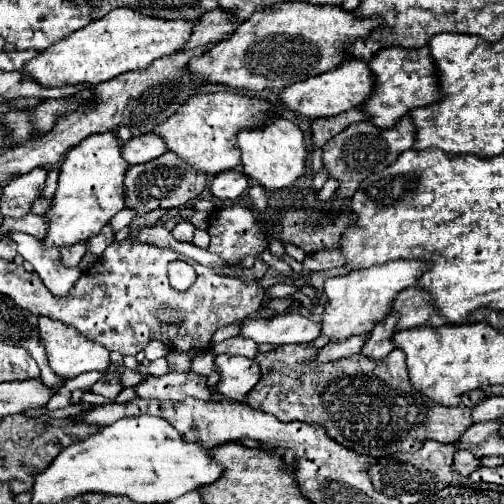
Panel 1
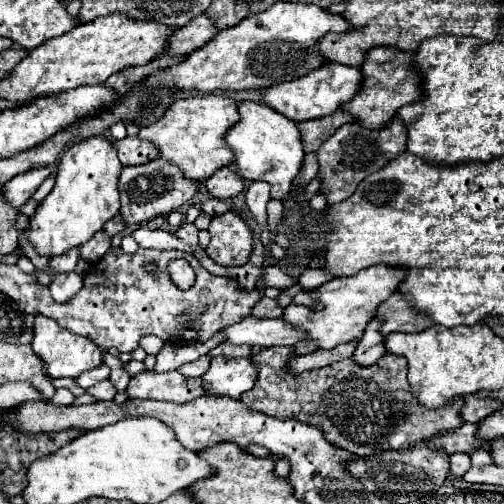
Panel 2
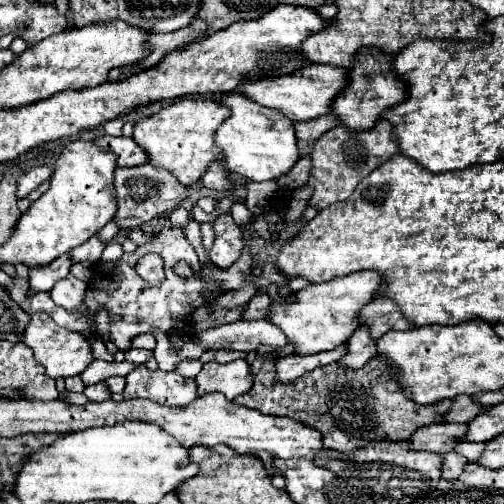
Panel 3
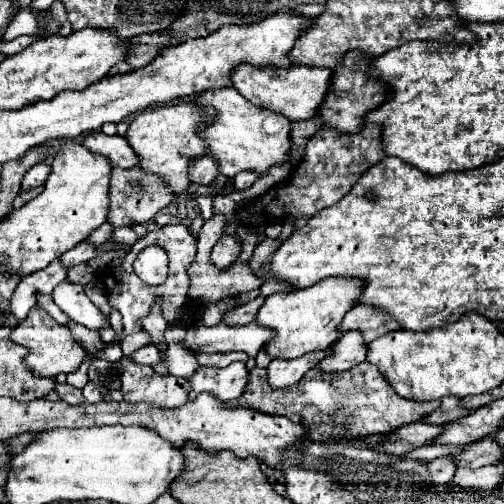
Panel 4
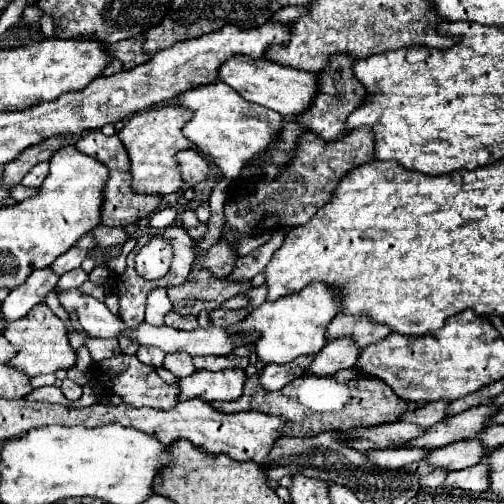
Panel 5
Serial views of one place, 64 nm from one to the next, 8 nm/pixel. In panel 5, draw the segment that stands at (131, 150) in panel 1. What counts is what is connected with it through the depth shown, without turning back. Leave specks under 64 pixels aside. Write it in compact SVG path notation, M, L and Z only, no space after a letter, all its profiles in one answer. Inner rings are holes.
M90 130L76 142L76 148L102 162L108 170L128 170L128 154L120 140L116 140L116 134L104 136L100 130Z

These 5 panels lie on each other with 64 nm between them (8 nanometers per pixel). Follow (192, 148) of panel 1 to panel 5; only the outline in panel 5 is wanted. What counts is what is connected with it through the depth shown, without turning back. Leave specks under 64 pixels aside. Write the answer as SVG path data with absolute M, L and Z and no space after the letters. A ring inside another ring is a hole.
M160 106L150 108L140 114L134 114L116 136L122 140L132 170L132 190L136 194L172 194L182 190L182 178L176 170L176 152L192 148L192 142L186 140L180 128L192 118L192 112L176 106Z

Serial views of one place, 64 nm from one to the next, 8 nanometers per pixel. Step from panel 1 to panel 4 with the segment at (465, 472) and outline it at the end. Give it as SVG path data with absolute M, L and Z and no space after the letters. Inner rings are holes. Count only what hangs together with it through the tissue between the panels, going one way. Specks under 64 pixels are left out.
M444 456L428 462L428 472L430 472L432 484L448 484L456 472L456 466L452 464L452 460Z

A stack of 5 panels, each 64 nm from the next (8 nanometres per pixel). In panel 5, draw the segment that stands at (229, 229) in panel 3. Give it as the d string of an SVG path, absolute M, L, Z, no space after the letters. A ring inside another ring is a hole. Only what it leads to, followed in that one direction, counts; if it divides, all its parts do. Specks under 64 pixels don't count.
M214 244L212 248L208 248L206 252L200 252L198 246L194 246L194 266L200 266L204 270L208 270L214 278L224 278L232 272L238 254L232 252L232 248L228 248L228 244Z

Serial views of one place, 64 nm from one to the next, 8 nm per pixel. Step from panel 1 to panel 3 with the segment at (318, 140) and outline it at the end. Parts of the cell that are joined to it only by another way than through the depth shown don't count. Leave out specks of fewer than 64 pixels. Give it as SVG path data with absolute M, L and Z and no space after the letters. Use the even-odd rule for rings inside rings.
M324 114L324 116L308 120L308 122L296 122L296 140L298 140L300 156L310 154L312 144L318 140L318 136L328 132L328 128L332 128L336 124L338 124L338 120L332 118L332 114Z

